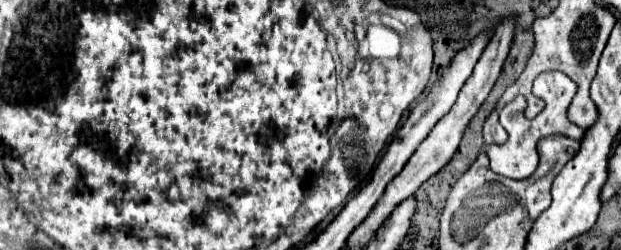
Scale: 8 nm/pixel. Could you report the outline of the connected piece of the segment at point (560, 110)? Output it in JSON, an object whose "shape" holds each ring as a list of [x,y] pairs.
{"shape":[[[546,71],[546,73],[538,75],[536,81],[534,81],[534,95],[546,103],[544,111],[534,119],[527,119],[523,111],[527,103],[522,95],[517,96],[514,101],[508,103],[500,111],[500,123],[508,131],[508,141],[504,145],[488,145],[488,147],[484,145],[484,151],[486,151],[488,159],[490,159],[490,169],[494,173],[504,175],[504,177],[524,179],[526,175],[532,175],[536,171],[536,167],[538,167],[537,142],[540,137],[562,133],[562,135],[568,135],[572,139],[582,141],[584,131],[578,125],[574,125],[566,115],[568,105],[572,103],[576,91],[578,91],[578,85],[568,75],[564,75],[560,71]]]}

